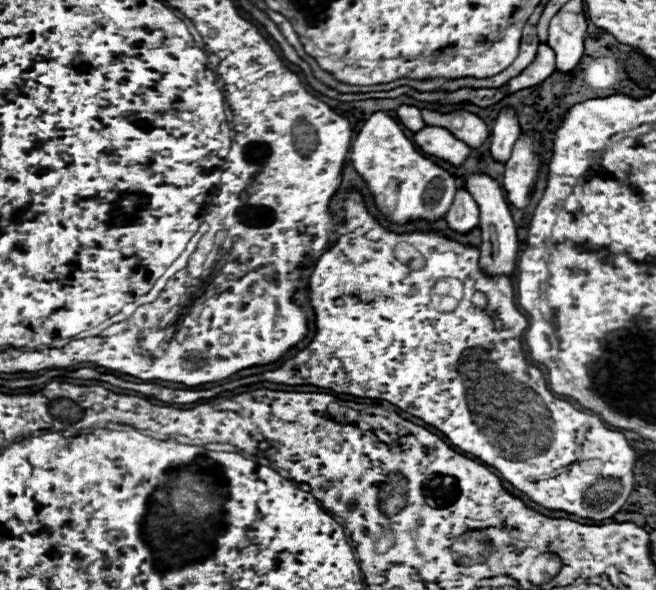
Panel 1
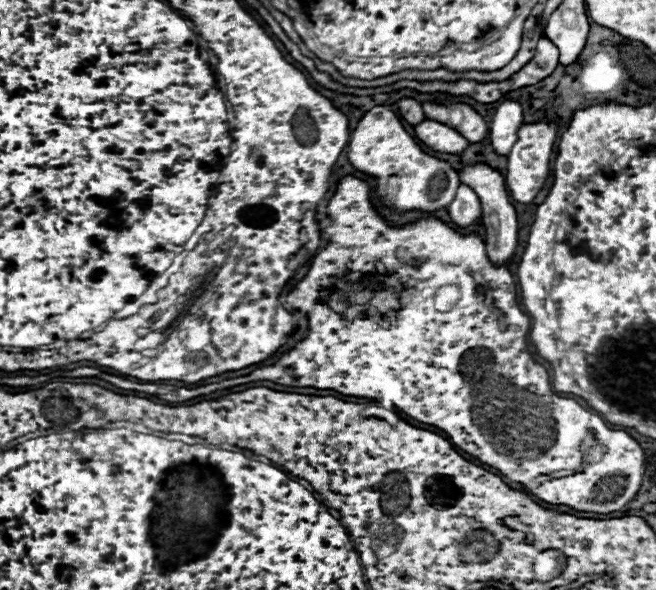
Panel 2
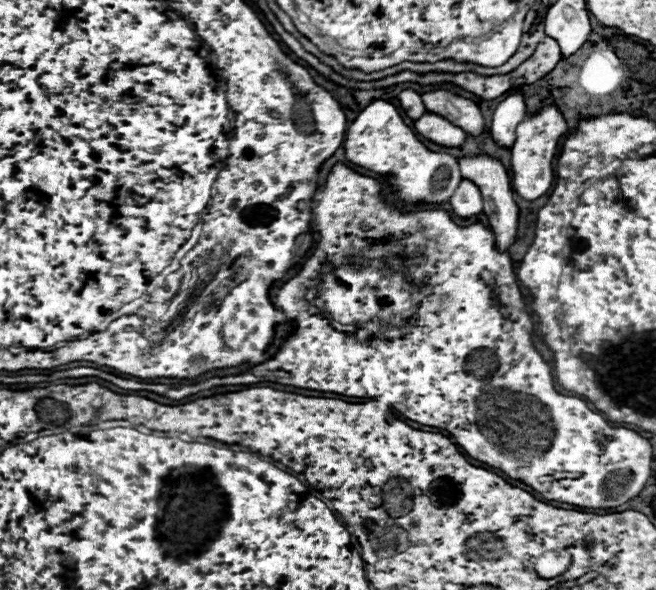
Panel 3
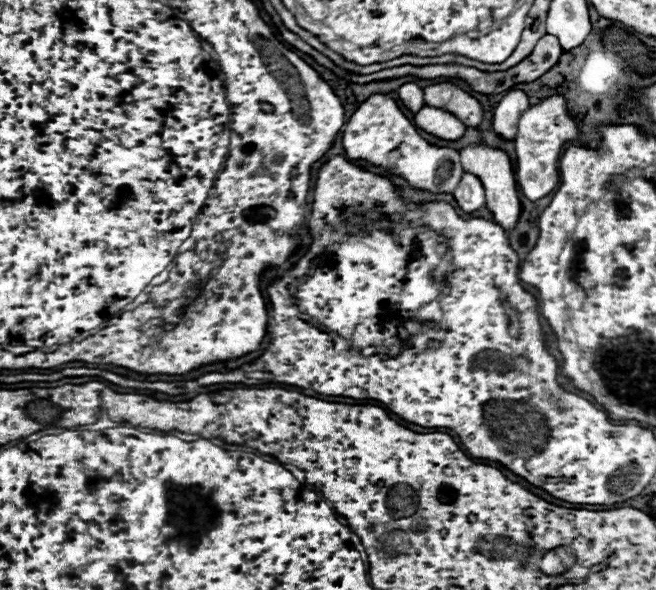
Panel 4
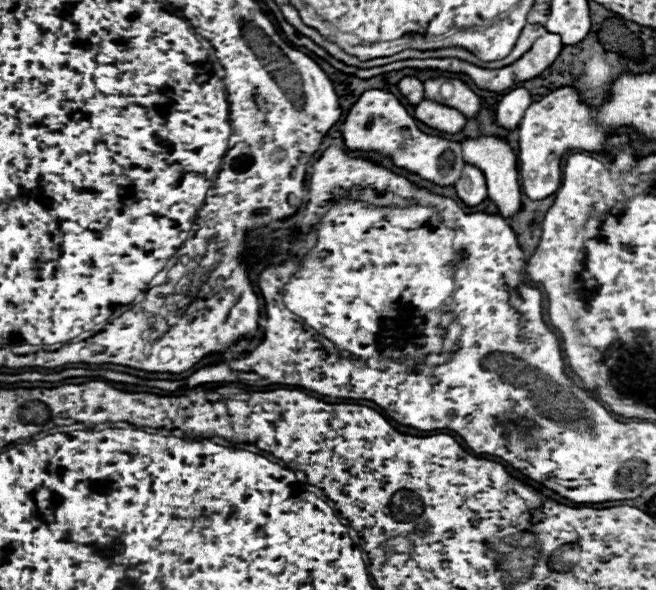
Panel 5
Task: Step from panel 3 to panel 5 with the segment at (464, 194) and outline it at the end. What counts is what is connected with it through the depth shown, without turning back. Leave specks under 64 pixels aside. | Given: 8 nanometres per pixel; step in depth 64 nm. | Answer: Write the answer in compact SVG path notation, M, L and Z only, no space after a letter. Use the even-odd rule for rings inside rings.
M464 166L460 180L456 182L456 194L458 198L468 206L474 208L486 200L486 180L484 174L474 166Z

